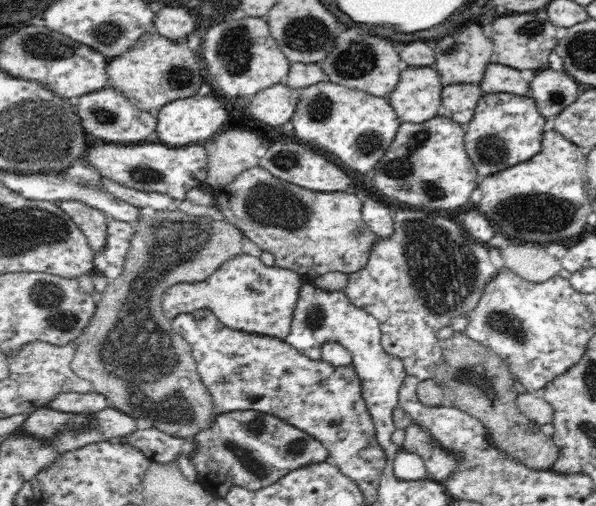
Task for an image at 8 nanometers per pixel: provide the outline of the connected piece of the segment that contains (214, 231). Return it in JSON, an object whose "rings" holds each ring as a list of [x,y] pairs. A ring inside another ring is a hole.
{"rings":[[[175,207],[162,212],[158,210],[153,217],[142,215],[136,222],[123,271],[96,296],[96,310],[82,331],[70,364],[72,370],[89,380],[94,391],[104,395],[113,408],[135,419],[151,422],[161,433],[189,440],[213,425],[218,410],[214,409],[211,394],[198,374],[192,350],[183,345],[180,335],[172,330],[172,320],[163,313],[162,295],[172,285],[203,281],[225,261],[243,254],[241,241],[245,235],[229,222],[215,221],[209,215],[187,215]]]}

